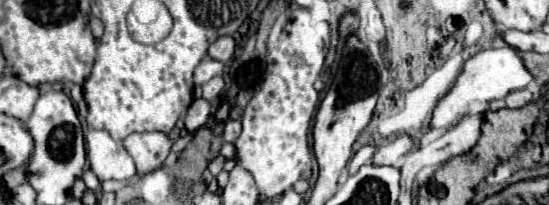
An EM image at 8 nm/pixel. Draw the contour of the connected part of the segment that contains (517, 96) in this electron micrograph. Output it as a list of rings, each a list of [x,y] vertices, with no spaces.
[[[517,90],[517,92],[507,94],[507,98],[491,102],[489,108],[491,110],[499,110],[499,108],[521,108],[521,106],[529,104],[531,100],[533,100],[533,94],[529,90]]]

